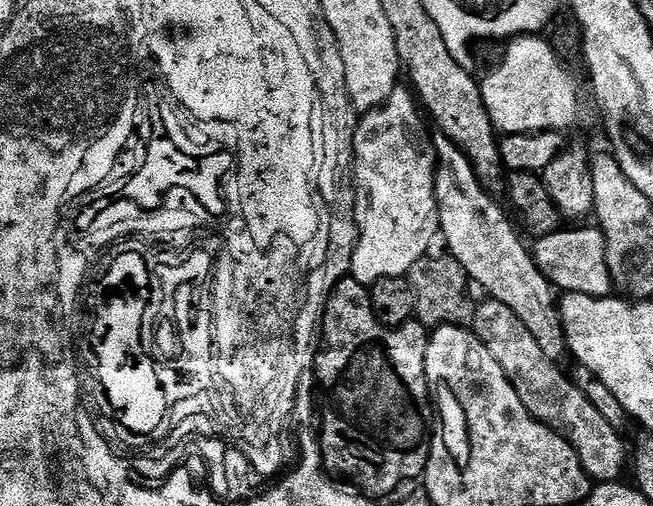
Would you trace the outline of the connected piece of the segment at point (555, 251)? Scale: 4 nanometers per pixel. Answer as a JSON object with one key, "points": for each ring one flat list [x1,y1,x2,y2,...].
{"points":[[572,226,569,232,565,230,557,230,551,232,549,236,539,237,535,241,534,257,536,264,540,268,541,273,548,279,549,283,555,286,561,293,581,292,587,296,604,298,609,295,608,288,613,287,612,275,608,273,608,259,606,258,606,250,604,249,604,233,599,227,578,228,582,226]]}

